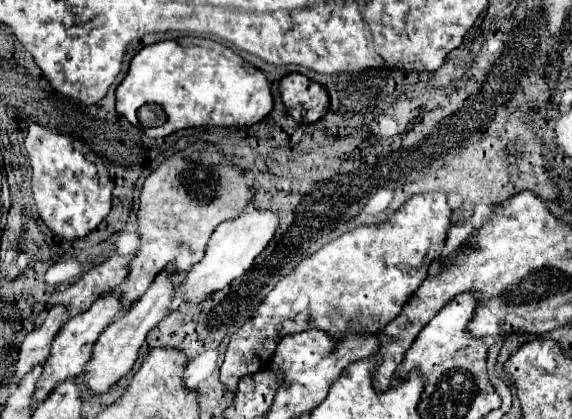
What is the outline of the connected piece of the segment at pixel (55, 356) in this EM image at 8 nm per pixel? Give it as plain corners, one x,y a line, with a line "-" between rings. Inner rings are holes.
104,294
92,304
92,308
88,312
74,316
72,320
68,320
68,324
64,324
64,328
60,328
60,332
56,334
56,340
52,342
52,352
50,352
48,360
44,362
44,366
42,366
44,370
36,382
36,394
34,394
36,402
44,400
48,396
48,392
52,392
52,388
56,388
56,384
60,384
64,380
74,380
80,376
80,372
86,368
86,364
92,356
92,348
94,348
98,336
114,320
114,316
122,310
124,308
116,294

